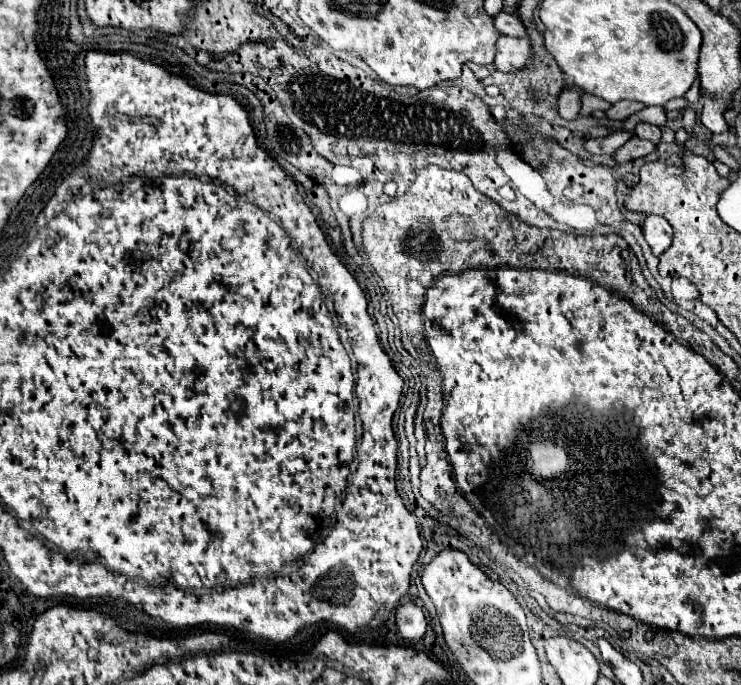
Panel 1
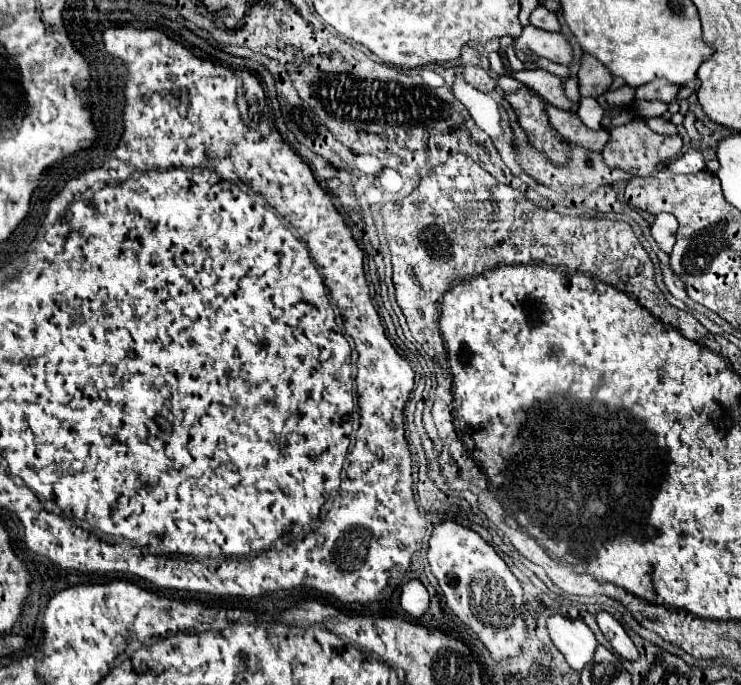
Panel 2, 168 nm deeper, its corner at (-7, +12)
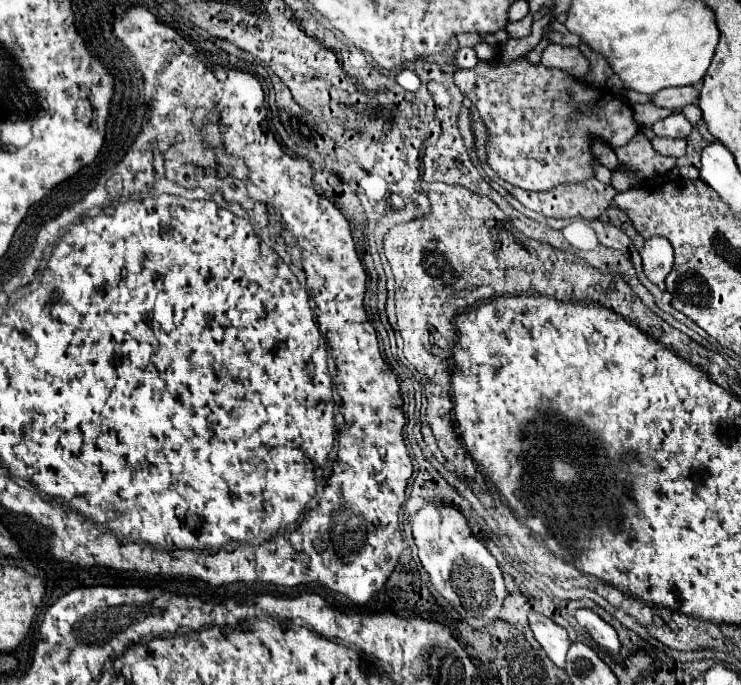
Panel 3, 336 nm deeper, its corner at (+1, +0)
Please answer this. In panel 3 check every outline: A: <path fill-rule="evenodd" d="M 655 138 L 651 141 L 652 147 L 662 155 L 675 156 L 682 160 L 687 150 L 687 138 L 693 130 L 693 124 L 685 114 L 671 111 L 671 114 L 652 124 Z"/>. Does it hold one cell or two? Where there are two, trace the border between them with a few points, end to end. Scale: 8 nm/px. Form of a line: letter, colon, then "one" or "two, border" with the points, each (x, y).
A: two, border (655, 136), (681, 137), (686, 139)

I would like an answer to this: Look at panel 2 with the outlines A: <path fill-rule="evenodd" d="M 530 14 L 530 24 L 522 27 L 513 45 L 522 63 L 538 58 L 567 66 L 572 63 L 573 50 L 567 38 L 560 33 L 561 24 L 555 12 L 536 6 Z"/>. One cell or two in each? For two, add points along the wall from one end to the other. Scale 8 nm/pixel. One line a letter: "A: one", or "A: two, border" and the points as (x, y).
A: two, border (530, 24), (549, 31), (559, 31)

